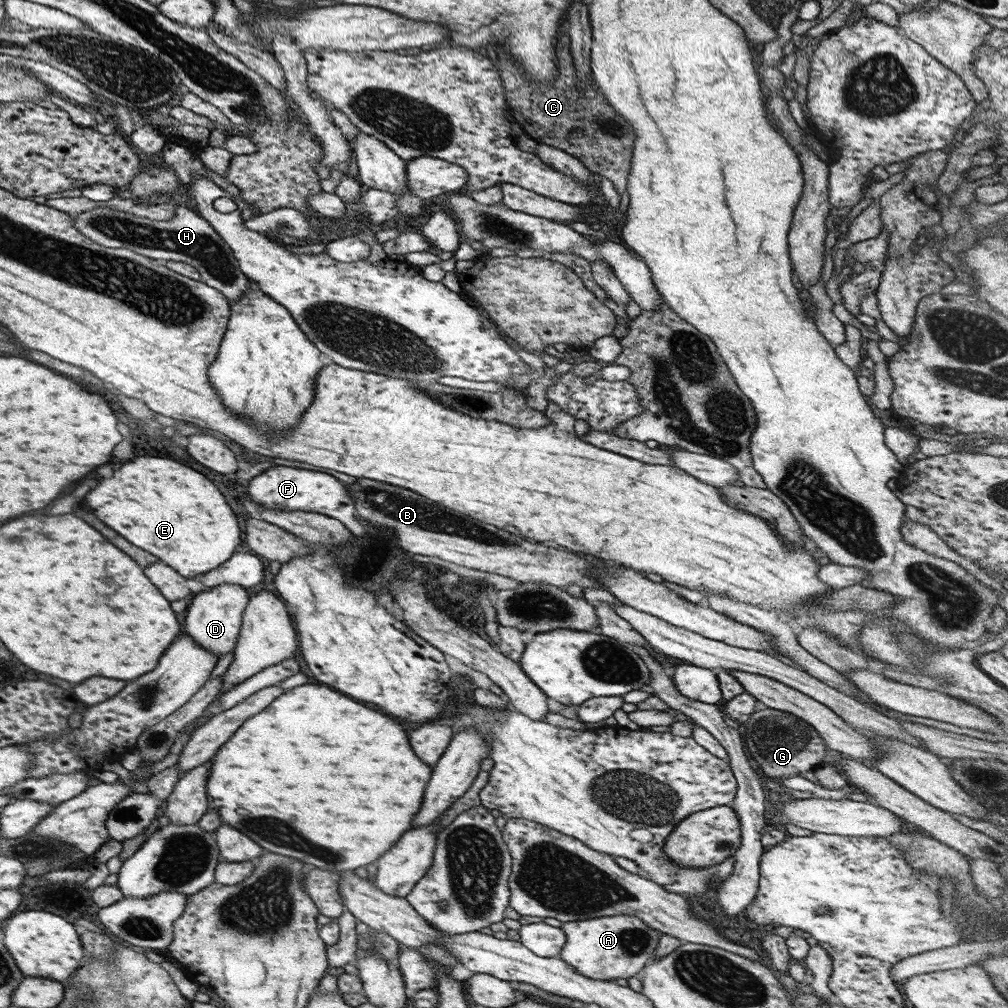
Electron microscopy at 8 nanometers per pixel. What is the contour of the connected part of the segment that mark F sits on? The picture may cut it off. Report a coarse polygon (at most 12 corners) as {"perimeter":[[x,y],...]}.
{"perimeter":[[274,465],[244,483],[259,506],[366,529],[344,483],[330,474]]}

